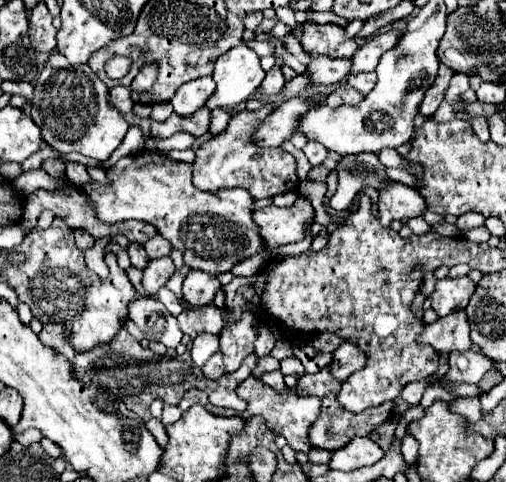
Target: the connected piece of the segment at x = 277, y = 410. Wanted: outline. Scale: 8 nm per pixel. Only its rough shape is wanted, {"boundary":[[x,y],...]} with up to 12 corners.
{"boundary":[[252,375],[238,385],[242,417],[264,417],[272,433],[308,453],[318,397],[280,391]]}

